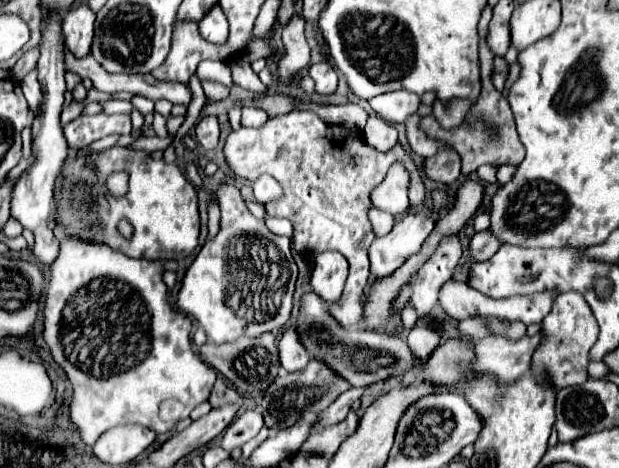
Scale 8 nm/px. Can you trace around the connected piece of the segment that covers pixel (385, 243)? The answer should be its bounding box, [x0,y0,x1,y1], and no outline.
[369,212,435,278]

